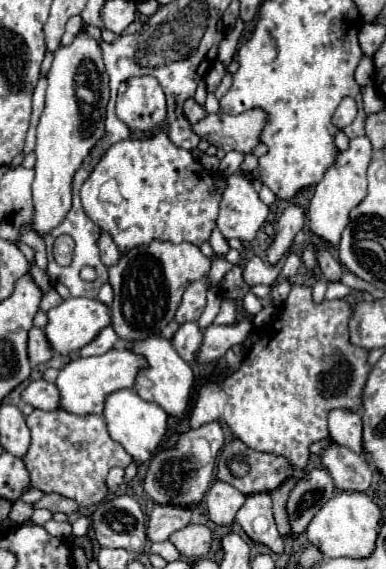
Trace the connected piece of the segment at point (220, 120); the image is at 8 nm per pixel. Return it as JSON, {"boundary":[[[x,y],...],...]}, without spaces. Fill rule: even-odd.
{"boundary":[[[249,111],[243,115],[207,115],[203,121],[193,125],[193,131],[201,137],[213,143],[215,147],[221,147],[225,151],[239,151],[239,153],[251,153],[251,149],[259,143],[259,133],[265,125],[265,113],[259,111],[259,117],[249,117]]]}

